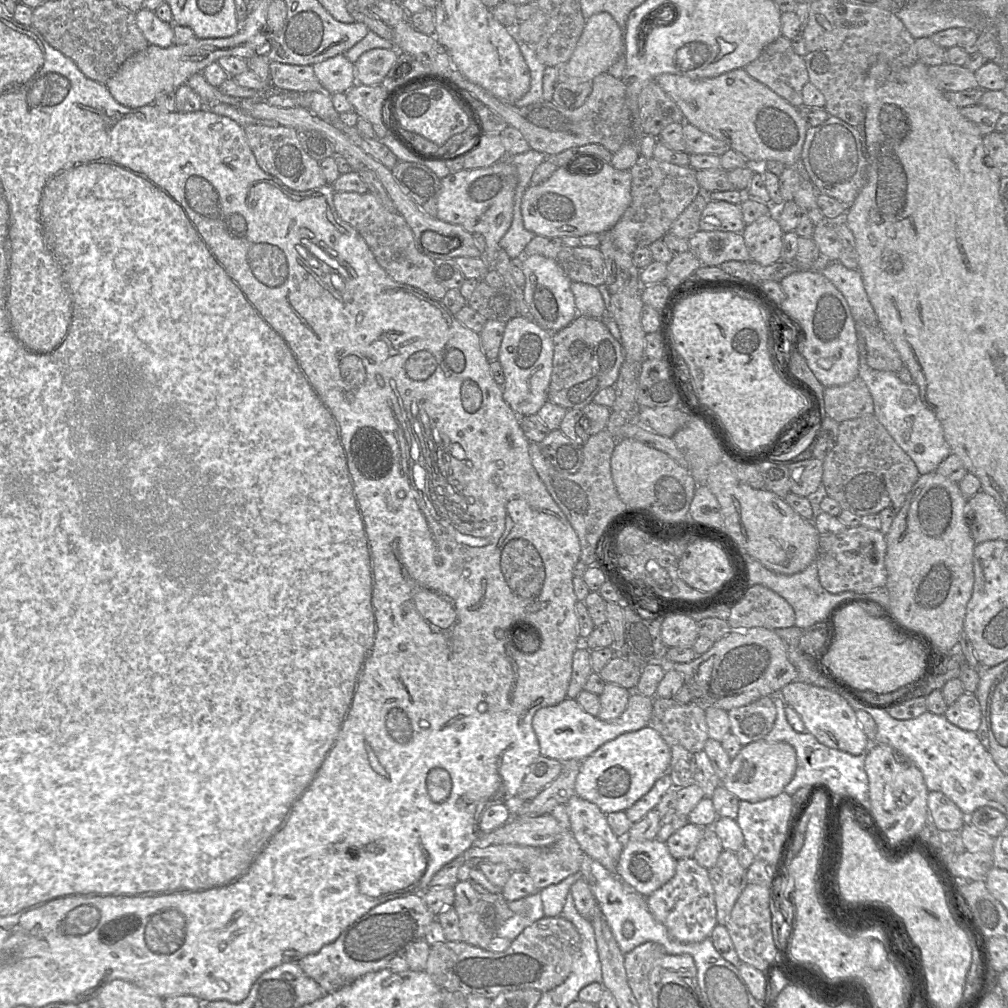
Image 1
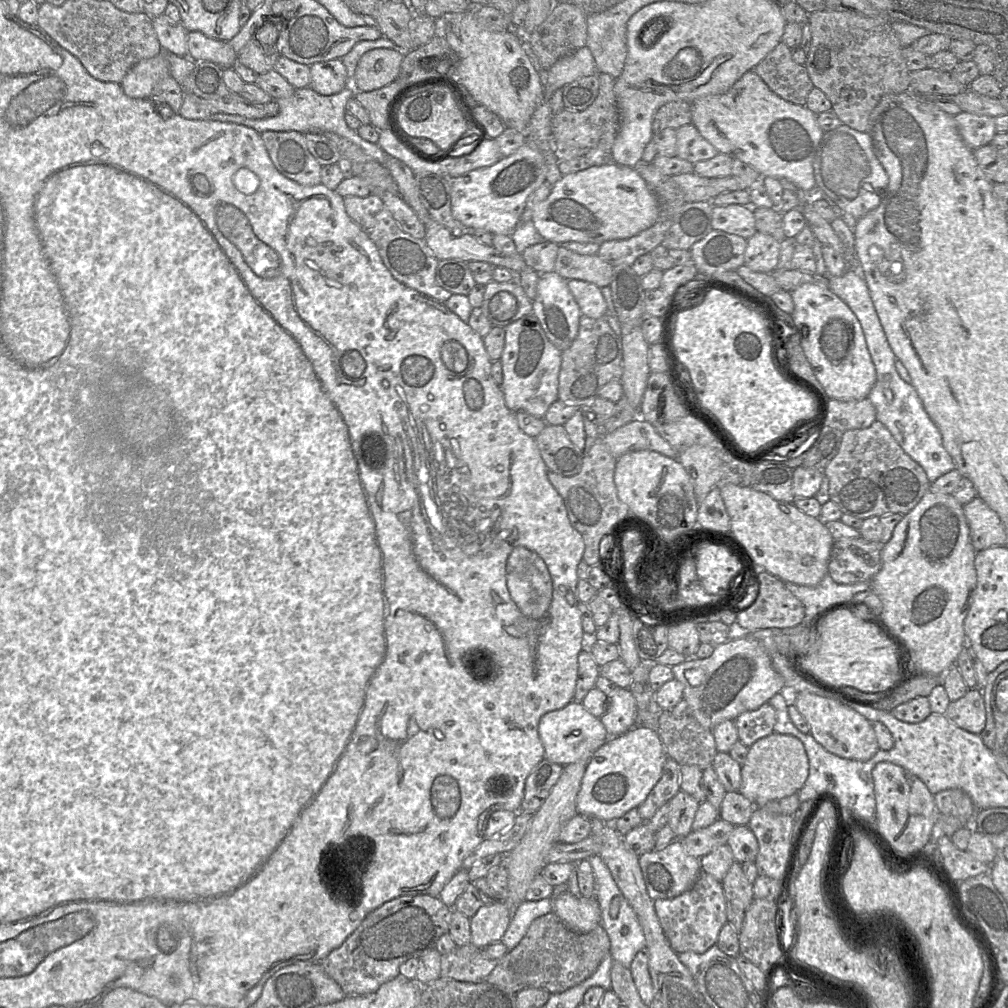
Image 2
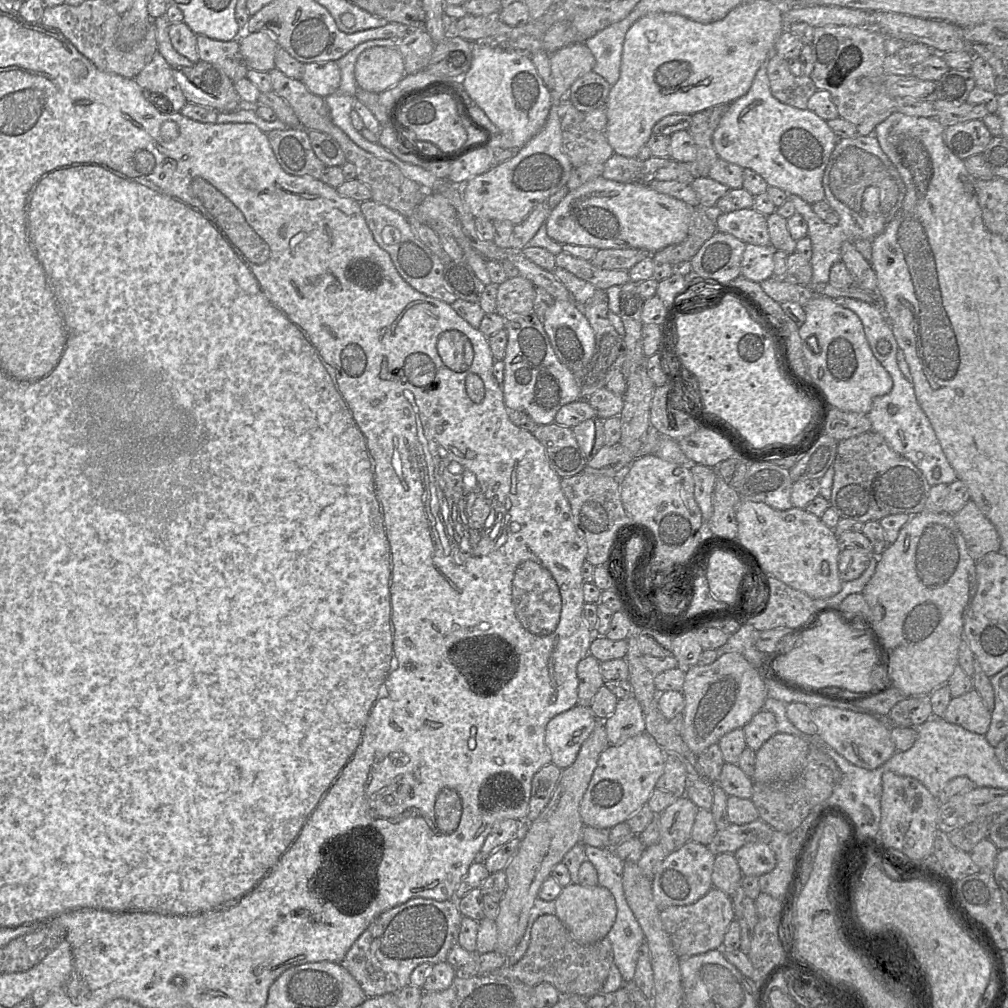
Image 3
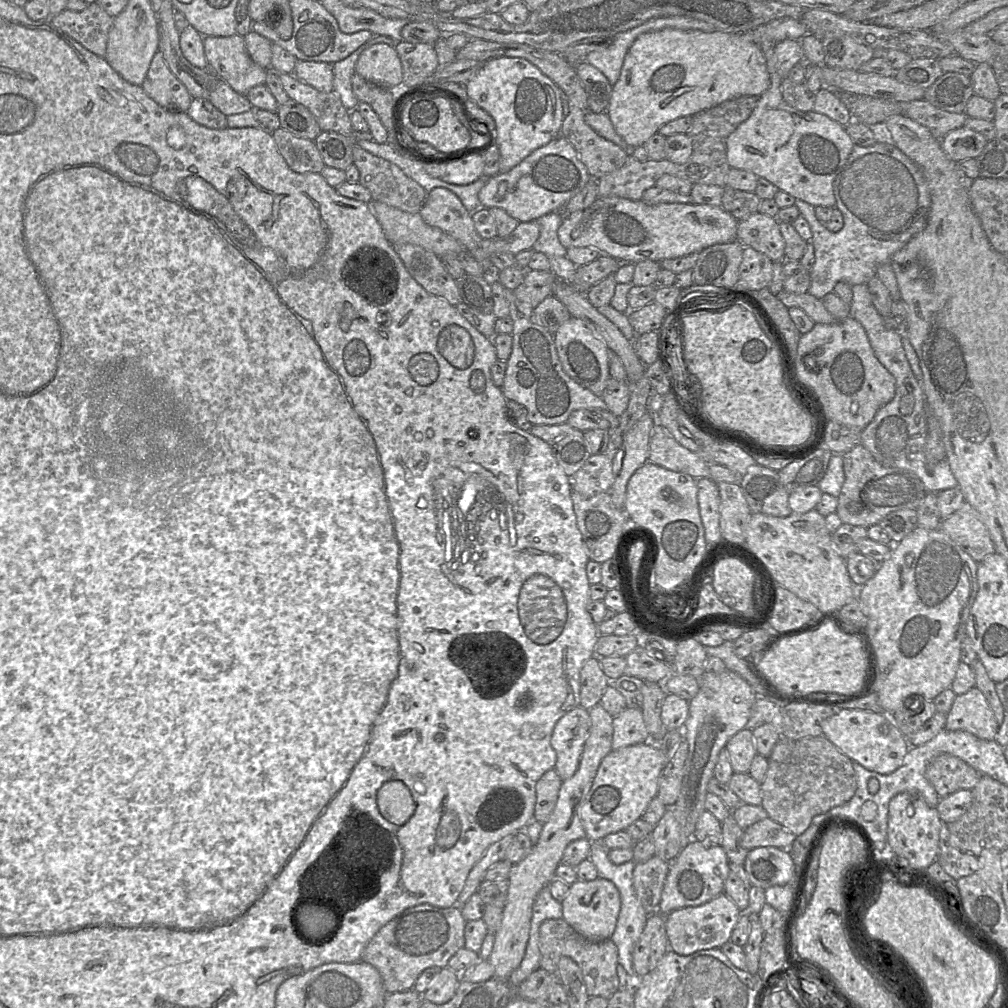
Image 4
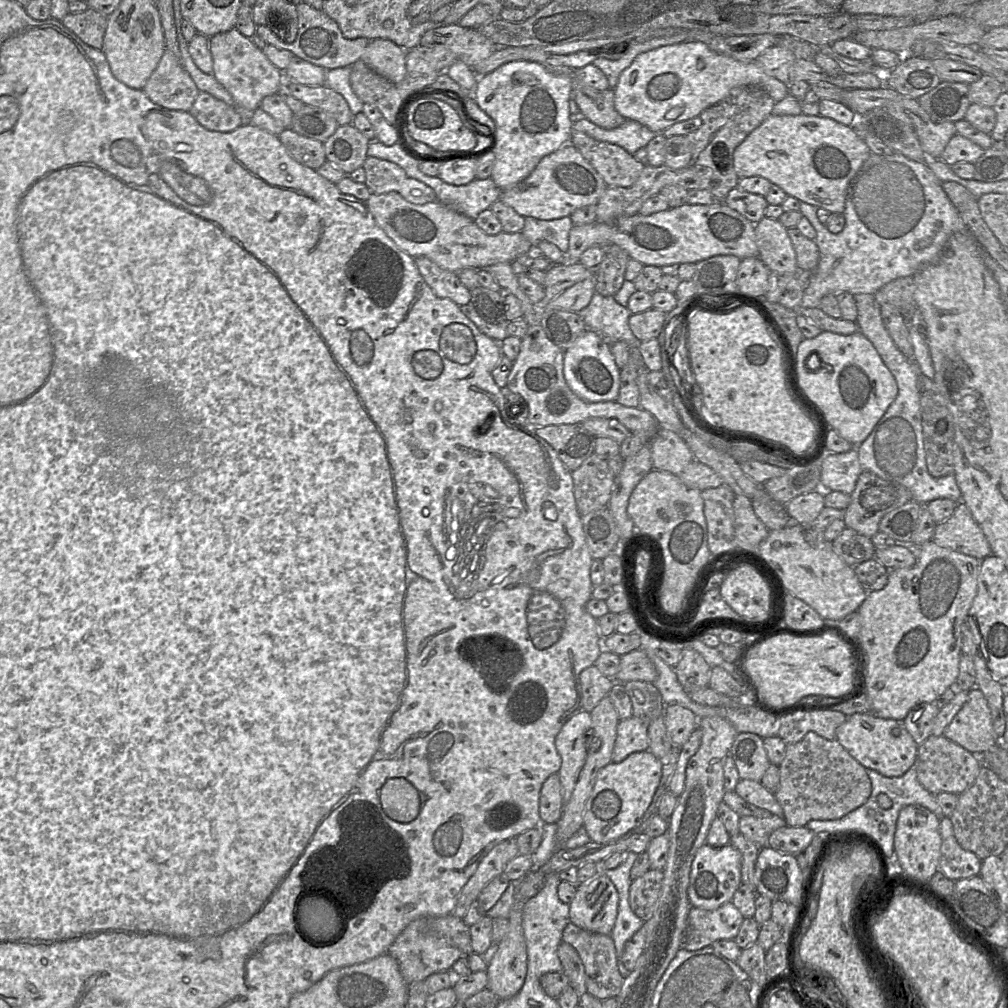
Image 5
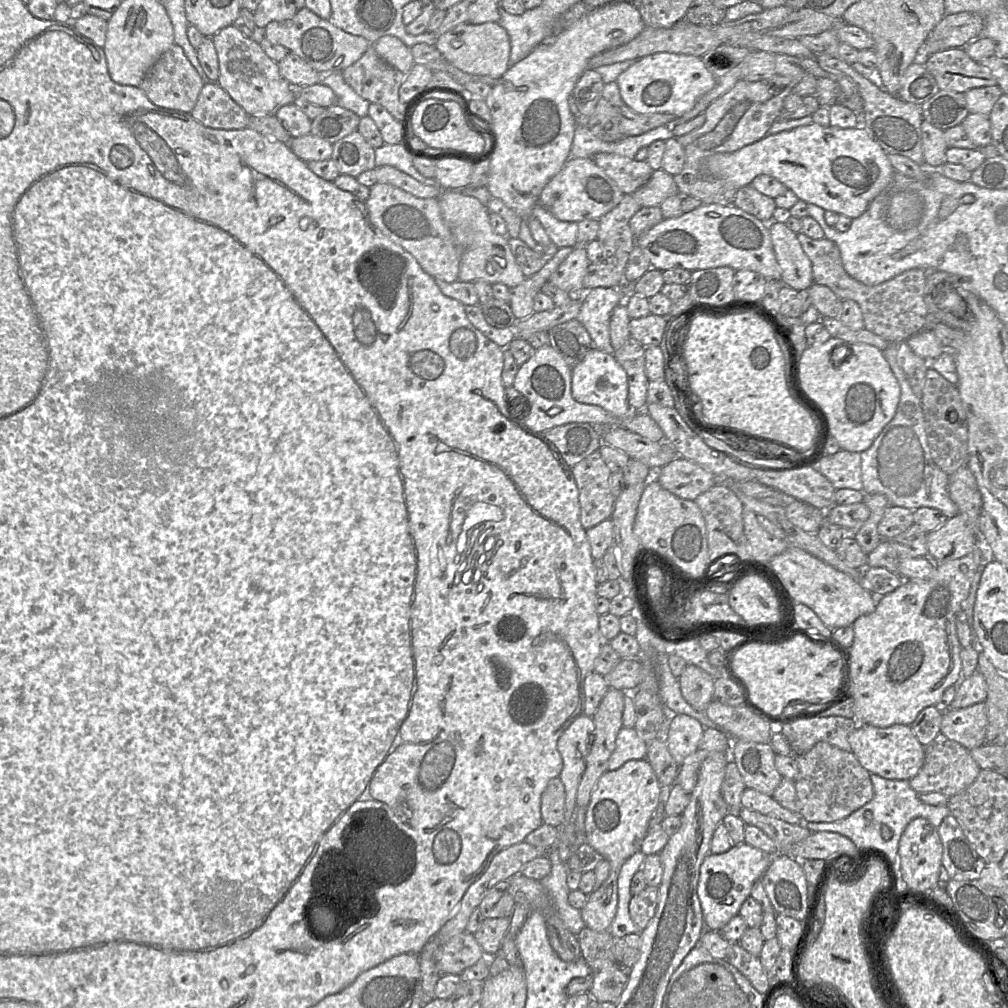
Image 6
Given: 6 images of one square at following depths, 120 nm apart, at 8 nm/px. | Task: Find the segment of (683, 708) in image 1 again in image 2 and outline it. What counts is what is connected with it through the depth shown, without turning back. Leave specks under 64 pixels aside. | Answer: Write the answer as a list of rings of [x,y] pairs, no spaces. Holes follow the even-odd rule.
[[[664,710],[657,733],[668,758],[682,765],[695,765],[701,770],[712,767],[717,754],[711,729],[703,727],[693,716],[675,717]]]

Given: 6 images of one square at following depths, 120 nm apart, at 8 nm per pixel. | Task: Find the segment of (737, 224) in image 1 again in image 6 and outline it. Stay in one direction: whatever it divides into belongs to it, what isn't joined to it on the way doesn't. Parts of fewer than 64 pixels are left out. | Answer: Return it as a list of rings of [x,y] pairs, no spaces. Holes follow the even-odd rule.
[[[771,222],[768,228],[775,258],[781,270],[780,281],[796,291],[808,289],[814,283],[812,265],[797,234],[784,223]]]

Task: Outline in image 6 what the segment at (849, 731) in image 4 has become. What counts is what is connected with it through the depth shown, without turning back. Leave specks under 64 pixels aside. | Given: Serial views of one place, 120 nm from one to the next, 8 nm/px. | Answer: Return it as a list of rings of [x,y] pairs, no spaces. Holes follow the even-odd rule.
[[[859,724],[848,736],[851,752],[864,769],[889,780],[910,780],[921,769],[925,758],[924,746],[908,725],[879,728]]]

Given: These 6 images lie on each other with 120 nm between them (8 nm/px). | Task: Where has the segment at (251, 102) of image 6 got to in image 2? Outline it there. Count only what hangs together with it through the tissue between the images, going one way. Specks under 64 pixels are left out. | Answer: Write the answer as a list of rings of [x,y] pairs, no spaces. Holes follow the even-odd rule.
[[[200,31],[187,34],[188,56],[194,61],[210,61],[221,68],[232,68],[237,61],[236,51],[226,41],[207,37]]]

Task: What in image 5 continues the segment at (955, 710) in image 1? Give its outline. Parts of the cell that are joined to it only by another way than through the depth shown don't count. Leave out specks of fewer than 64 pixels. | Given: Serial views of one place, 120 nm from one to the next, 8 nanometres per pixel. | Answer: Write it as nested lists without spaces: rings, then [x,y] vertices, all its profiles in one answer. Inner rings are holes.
[[[974,686],[962,708],[945,728],[943,735],[972,754],[981,756],[998,743],[991,712],[982,691]]]

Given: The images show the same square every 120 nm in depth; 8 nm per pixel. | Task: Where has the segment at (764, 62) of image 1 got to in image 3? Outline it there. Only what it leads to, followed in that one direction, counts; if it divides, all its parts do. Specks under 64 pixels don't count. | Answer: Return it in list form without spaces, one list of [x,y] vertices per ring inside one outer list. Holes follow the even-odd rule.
[[[775,53],[767,64],[767,75],[770,90],[774,97],[780,102],[799,109],[806,109],[809,98],[816,92],[817,88],[809,76],[795,76],[789,70],[788,61]]]

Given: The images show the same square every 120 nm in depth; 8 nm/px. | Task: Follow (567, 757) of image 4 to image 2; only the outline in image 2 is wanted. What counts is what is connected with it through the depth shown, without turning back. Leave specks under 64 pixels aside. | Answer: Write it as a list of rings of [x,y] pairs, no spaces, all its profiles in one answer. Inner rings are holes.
[[[574,700],[562,709],[544,714],[539,720],[538,733],[544,747],[544,758],[562,766],[590,759],[598,748],[610,738],[615,738],[609,736],[599,718]]]

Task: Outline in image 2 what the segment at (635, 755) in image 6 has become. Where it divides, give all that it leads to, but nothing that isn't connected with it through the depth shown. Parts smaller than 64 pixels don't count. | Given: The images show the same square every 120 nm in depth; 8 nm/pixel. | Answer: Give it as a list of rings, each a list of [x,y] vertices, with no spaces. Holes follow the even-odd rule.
[[[618,687],[611,692],[607,710],[599,719],[610,737],[620,736],[635,727],[637,705],[630,689]]]

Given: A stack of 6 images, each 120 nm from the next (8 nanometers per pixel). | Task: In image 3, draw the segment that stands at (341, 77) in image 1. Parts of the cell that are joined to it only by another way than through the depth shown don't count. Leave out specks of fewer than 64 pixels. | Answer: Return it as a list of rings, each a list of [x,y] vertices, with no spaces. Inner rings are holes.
[[[336,61],[305,63],[301,81],[312,94],[325,98],[338,90],[341,71]]]

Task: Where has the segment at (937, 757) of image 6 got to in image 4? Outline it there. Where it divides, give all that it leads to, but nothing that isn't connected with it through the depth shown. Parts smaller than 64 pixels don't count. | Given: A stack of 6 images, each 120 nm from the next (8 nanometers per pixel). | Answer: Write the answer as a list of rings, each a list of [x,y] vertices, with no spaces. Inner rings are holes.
[[[948,753],[935,757],[927,766],[926,779],[940,798],[958,790],[971,790],[980,780],[981,774],[960,758]]]

